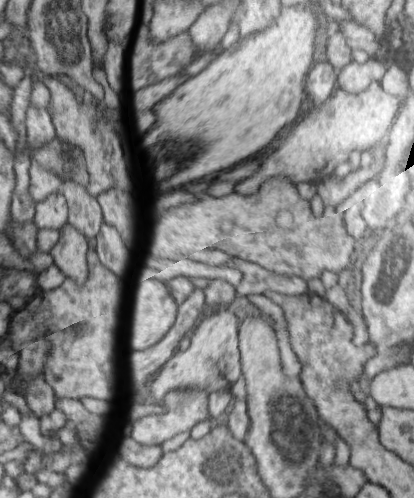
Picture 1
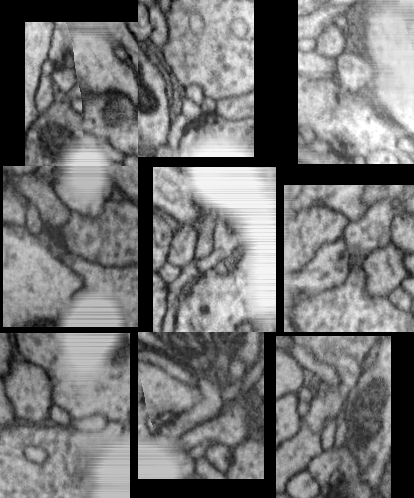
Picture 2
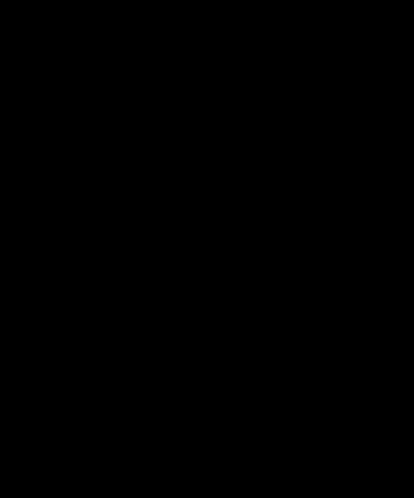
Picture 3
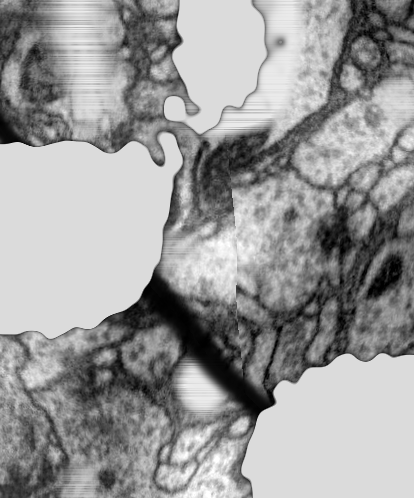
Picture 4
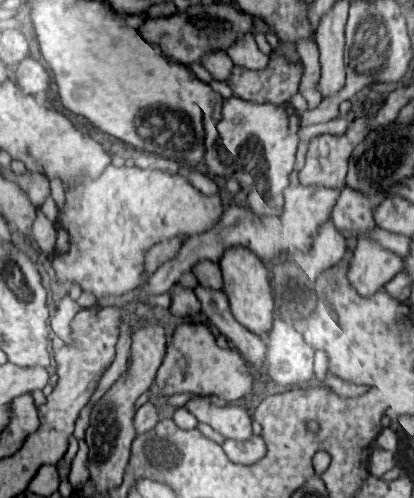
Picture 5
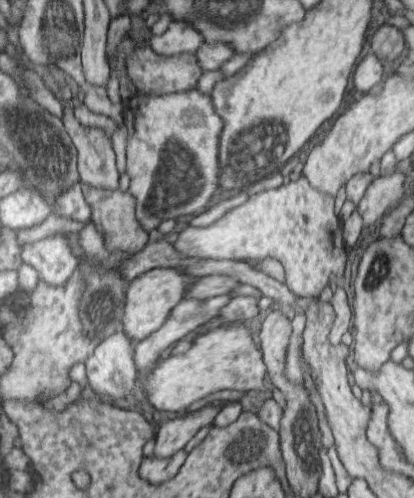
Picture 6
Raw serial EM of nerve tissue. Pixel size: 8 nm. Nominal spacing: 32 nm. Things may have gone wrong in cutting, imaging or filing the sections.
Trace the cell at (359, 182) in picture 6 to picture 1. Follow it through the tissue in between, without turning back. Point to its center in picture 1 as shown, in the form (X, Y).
(333, 190)

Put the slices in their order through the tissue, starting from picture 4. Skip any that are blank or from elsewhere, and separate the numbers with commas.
4, 6, 5, 1, 2

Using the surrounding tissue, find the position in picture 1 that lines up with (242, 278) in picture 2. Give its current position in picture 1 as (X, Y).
(70, 106)

